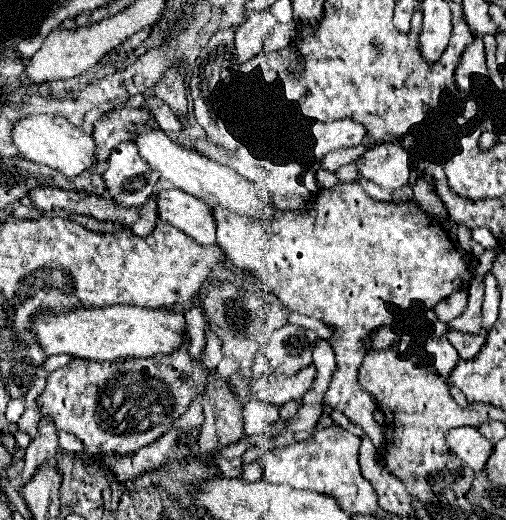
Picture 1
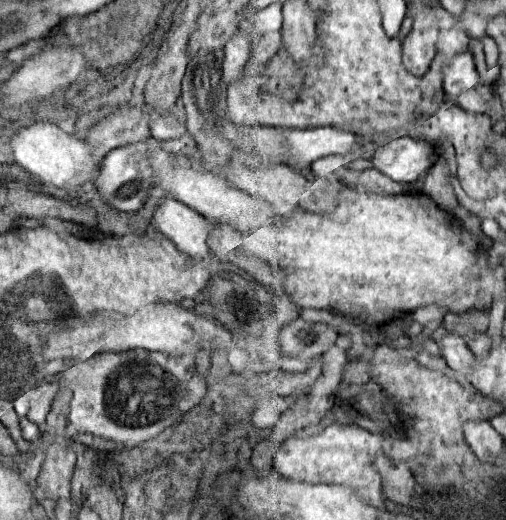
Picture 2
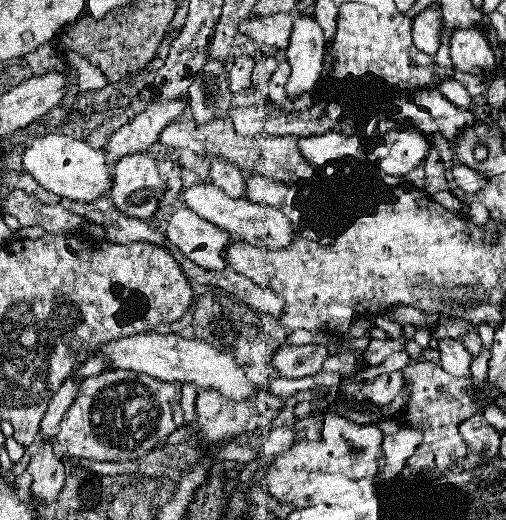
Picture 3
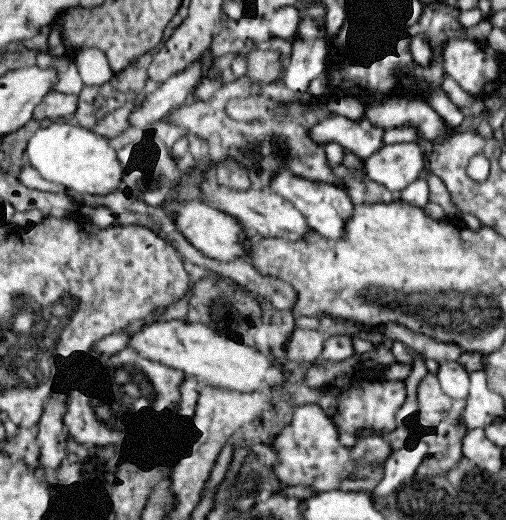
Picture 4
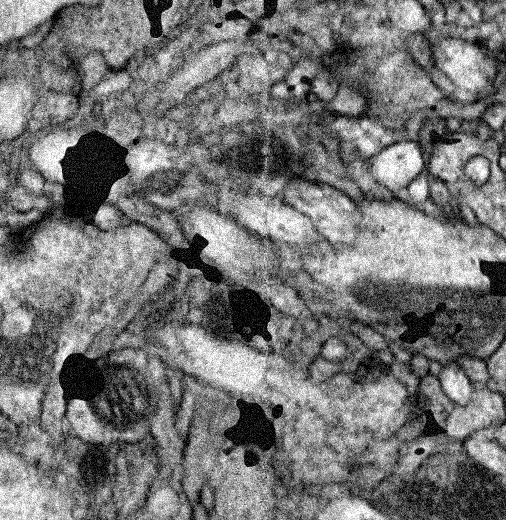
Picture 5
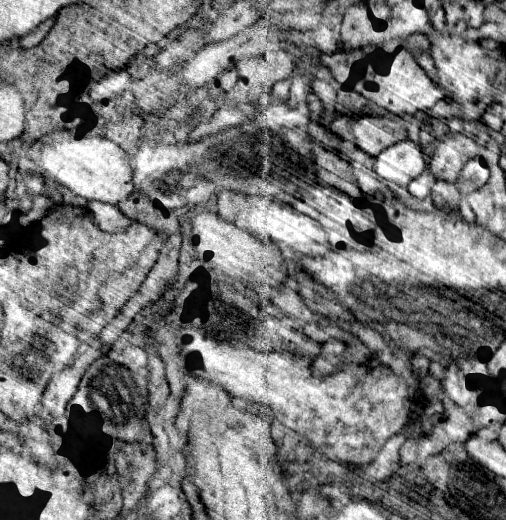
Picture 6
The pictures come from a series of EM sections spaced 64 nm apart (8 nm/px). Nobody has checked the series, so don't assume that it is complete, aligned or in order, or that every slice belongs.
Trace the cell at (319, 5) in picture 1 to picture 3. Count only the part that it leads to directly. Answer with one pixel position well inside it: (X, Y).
(306, 50)

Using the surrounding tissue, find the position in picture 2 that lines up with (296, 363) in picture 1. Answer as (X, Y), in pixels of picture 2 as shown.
(306, 356)

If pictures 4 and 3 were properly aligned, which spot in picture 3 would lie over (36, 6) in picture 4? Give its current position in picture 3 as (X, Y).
(34, 21)

